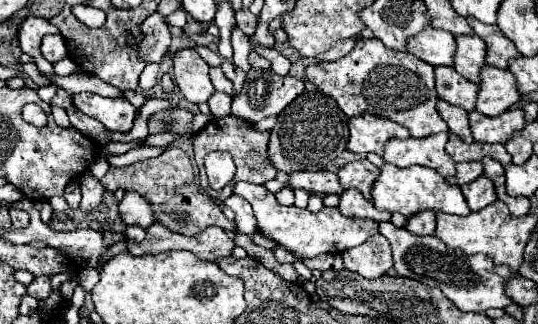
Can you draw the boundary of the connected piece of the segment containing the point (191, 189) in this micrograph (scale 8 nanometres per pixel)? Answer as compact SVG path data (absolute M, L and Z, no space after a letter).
M179 147L165 149L163 155L155 159L137 161L127 167L111 167L107 175L101 179L101 185L109 191L125 189L125 191L137 191L143 197L147 197L157 215L157 223L165 225L173 233L197 235L209 225L219 225L225 231L235 231L235 223L223 215L219 203L199 189L199 185L195 183L191 159Z

